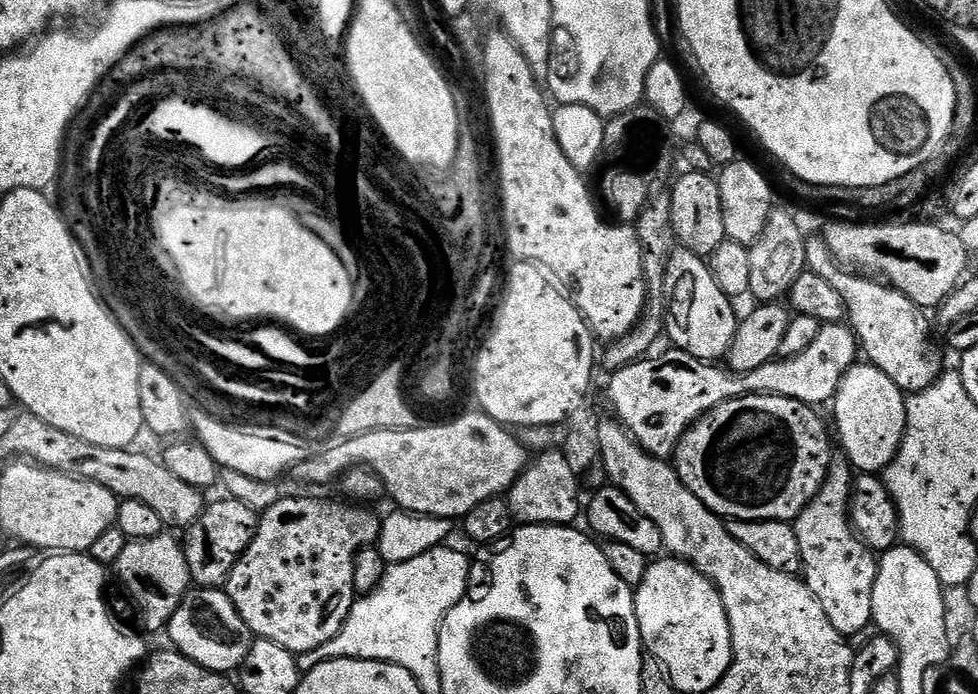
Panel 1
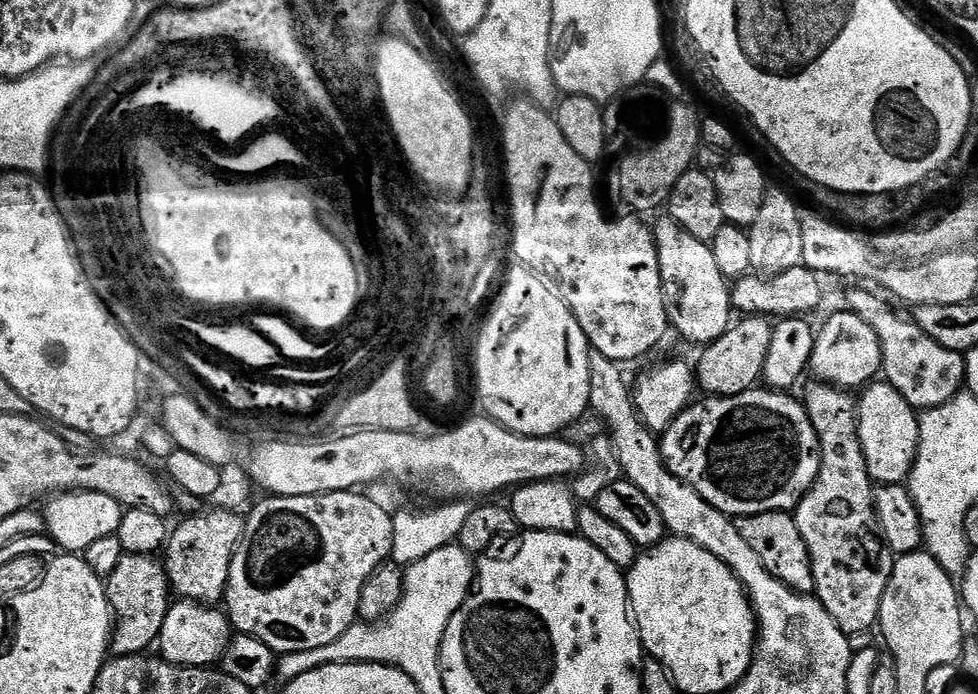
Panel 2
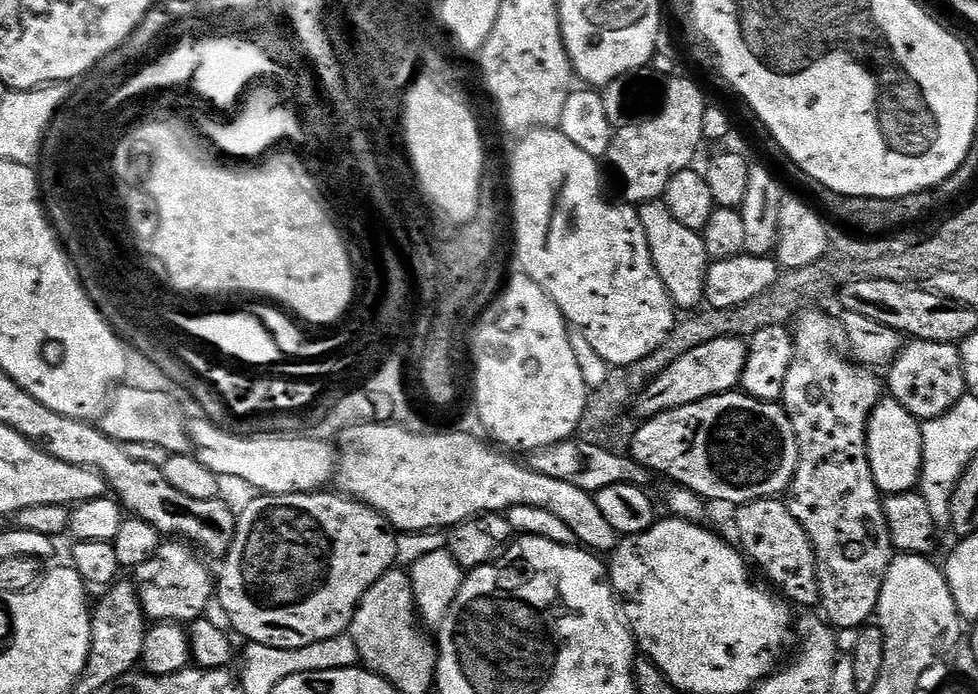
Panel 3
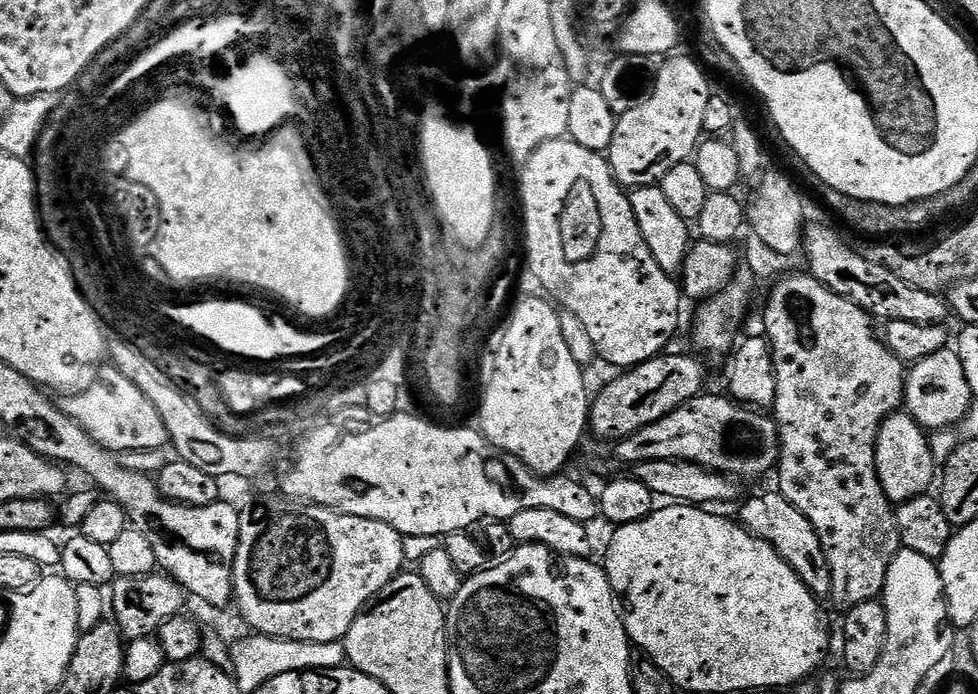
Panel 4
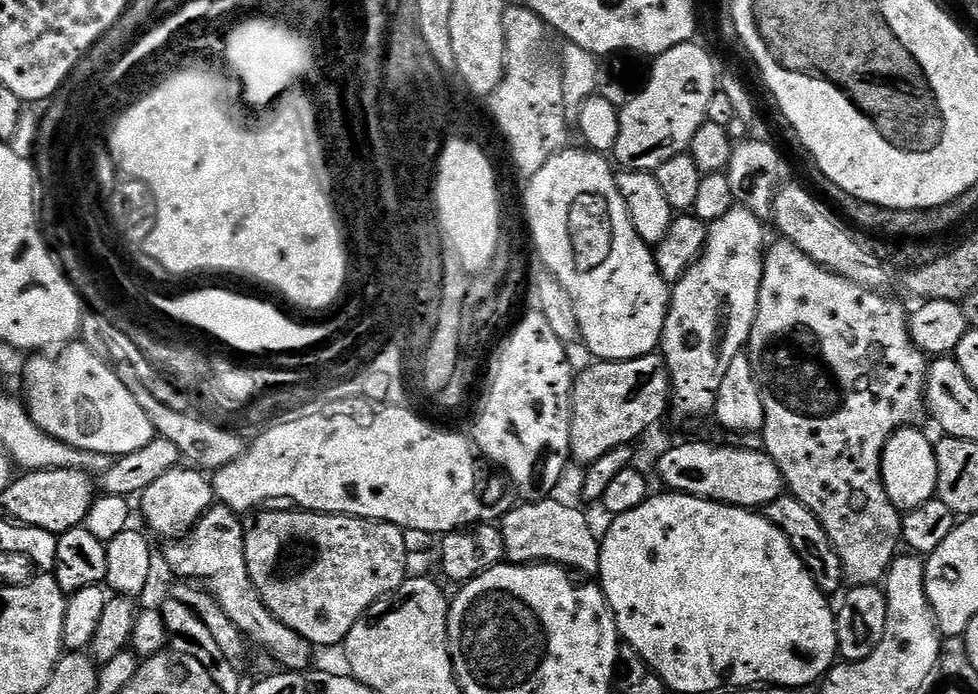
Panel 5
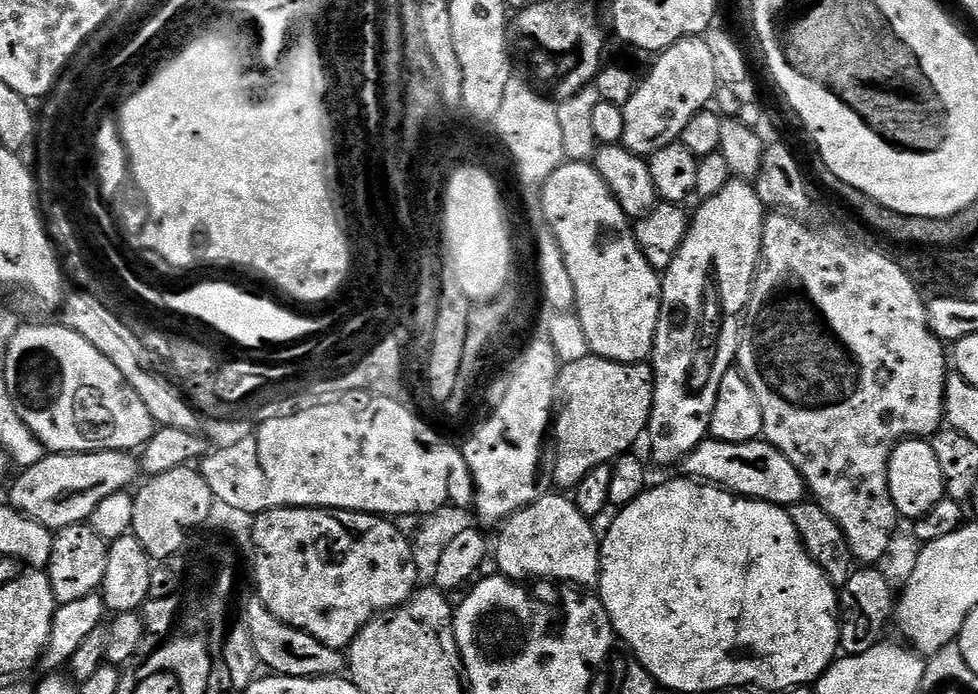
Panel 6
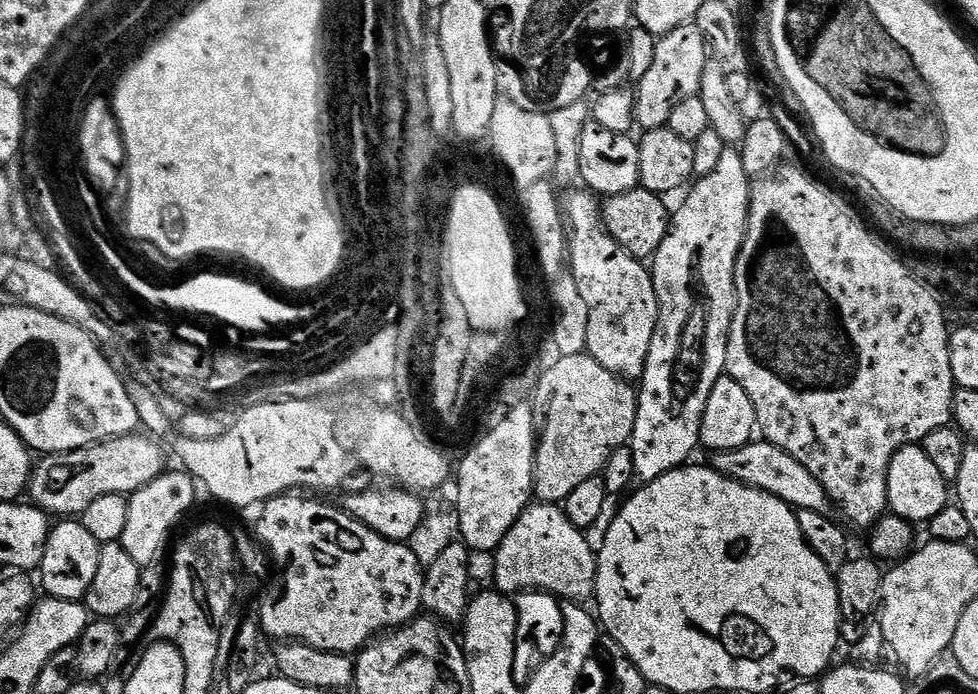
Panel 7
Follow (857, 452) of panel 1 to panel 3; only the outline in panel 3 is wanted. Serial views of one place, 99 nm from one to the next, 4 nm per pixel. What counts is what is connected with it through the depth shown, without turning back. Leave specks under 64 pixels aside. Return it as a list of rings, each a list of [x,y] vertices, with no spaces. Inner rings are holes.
[[[884,398],[872,411],[868,419],[868,461],[874,474],[874,482],[881,493],[893,496],[899,492],[911,492],[920,483],[922,470],[922,430],[906,406],[894,399]]]

